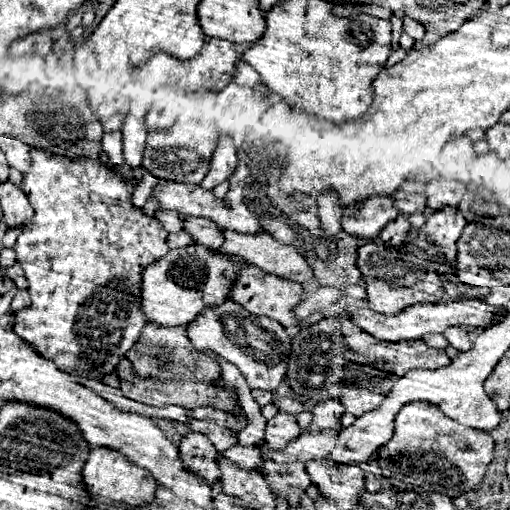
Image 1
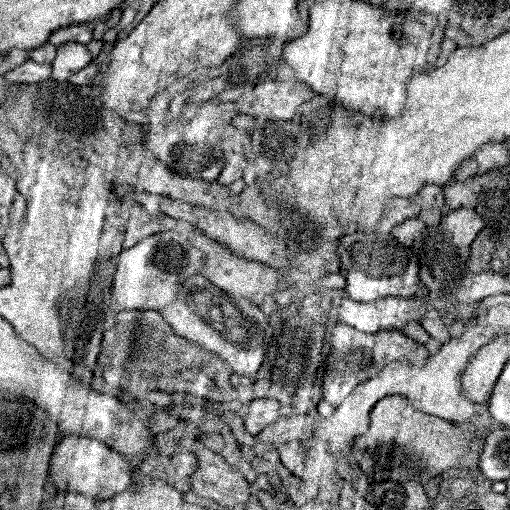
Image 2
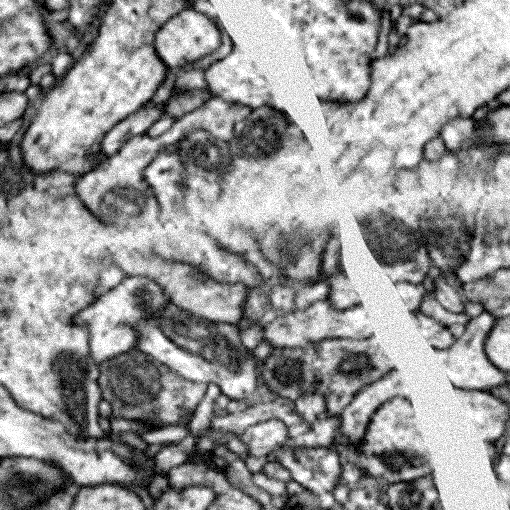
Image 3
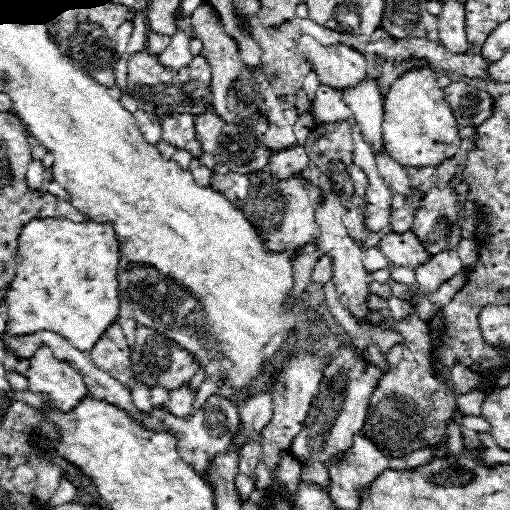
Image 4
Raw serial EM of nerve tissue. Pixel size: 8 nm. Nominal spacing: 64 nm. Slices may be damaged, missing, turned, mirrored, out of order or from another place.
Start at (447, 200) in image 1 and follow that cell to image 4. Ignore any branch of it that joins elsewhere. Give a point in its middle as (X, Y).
(178, 130)

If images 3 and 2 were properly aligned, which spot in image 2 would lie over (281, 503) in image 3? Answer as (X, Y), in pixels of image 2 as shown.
(265, 483)

